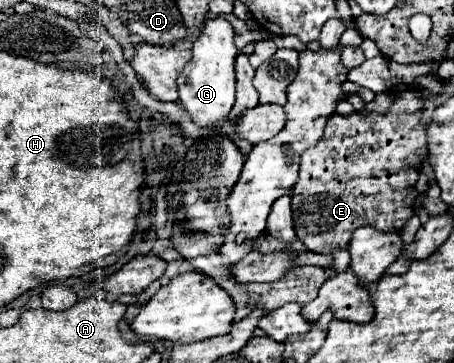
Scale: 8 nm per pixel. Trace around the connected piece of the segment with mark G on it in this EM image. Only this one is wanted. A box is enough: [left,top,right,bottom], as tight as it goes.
[178,16,238,126]

